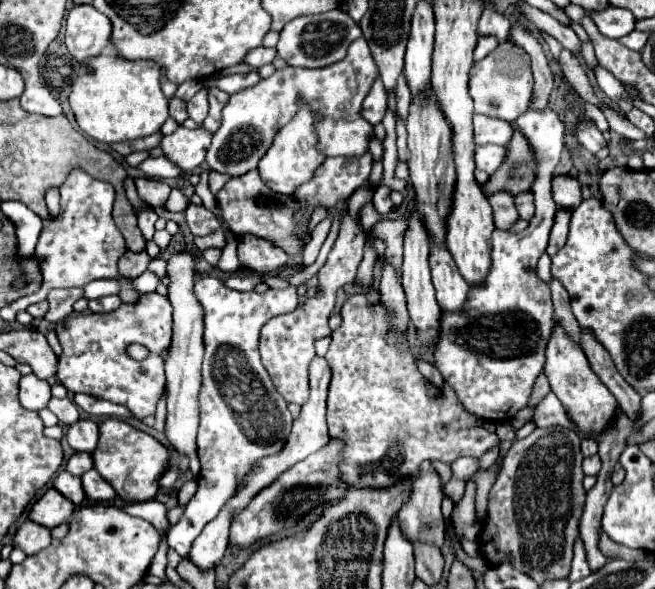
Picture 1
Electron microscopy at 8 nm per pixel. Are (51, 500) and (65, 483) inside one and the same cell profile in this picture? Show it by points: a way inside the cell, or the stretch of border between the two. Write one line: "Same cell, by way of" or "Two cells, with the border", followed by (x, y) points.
Two cells, with the border (50, 485), (77, 506)

